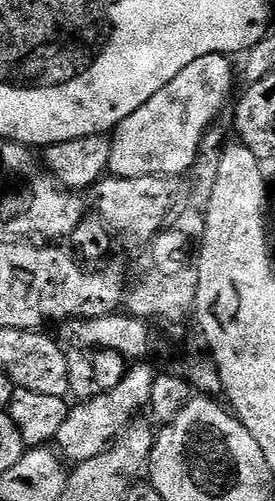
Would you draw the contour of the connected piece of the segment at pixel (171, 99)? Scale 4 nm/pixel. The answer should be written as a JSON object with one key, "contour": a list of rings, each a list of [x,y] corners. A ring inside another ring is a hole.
{"contour":[[[226,54],[201,56],[189,68],[181,68],[157,96],[153,96],[133,116],[116,126],[110,135],[111,155],[108,171],[117,178],[141,176],[183,176],[199,155],[203,135],[220,117],[227,93],[231,90],[231,62]]]}

